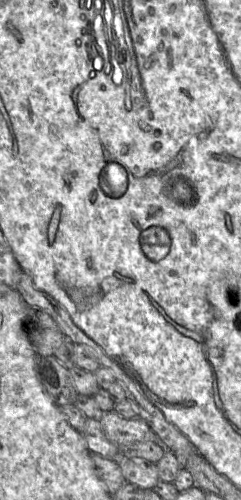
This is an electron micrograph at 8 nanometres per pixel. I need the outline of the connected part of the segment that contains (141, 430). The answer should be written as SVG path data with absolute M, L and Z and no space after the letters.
M111 411L103 412L99 421L107 438L117 445L137 441L153 441L159 443L156 433L141 418L127 419Z

